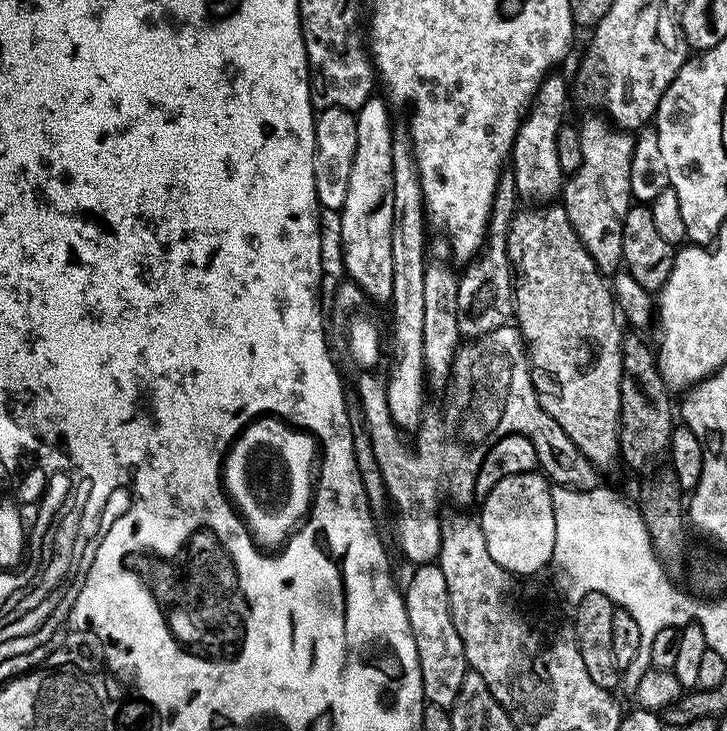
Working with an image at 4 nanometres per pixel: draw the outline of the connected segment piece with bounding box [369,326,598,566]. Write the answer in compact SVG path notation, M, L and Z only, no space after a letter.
M515 326L499 328L485 336L477 336L461 343L456 356L452 359L452 375L448 377L446 395L448 397L444 400L444 409L441 412L429 411L420 421L420 426L414 433L416 448L411 448L404 441L407 439L396 427L390 414L384 416L384 412L372 412L372 424L376 424L376 428L369 432L372 449L382 470L391 507L396 507L396 540L400 543L400 552L412 566L431 564L439 557L442 542L440 500L446 499L447 496L456 504L468 504L474 500L478 470L490 446L504 436L515 434L530 437L536 451L537 465L549 481L557 485L567 485L569 488L597 487L598 470L588 461L586 454L582 454L578 446L570 442L570 438L566 438L562 426L558 426L554 418L550 418L541 410L536 400L536 390L532 386L532 370L528 366L528 354L519 328Z

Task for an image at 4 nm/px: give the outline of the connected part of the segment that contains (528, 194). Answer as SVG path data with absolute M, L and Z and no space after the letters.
M557 74L545 76L538 86L532 105L512 143L510 168L516 178L516 189L524 202L552 202L561 195L566 174L558 166L558 130L566 122L568 84Z

